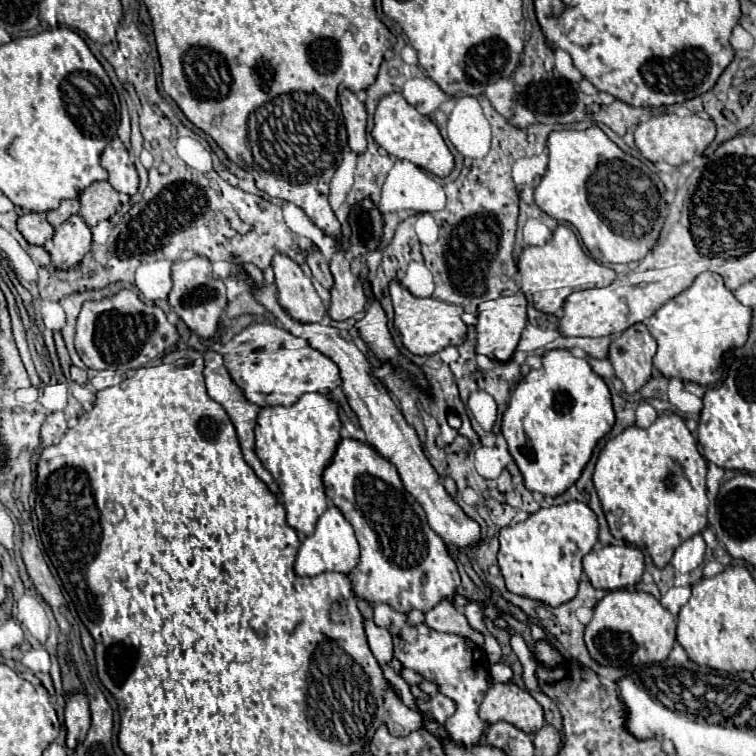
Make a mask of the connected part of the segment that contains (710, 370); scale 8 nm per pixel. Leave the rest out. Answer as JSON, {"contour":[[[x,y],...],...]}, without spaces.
{"contour":[[[702,272],[696,276],[692,286],[662,304],[654,316],[648,318],[648,330],[658,342],[654,368],[666,378],[710,386],[724,354],[736,346],[746,344],[750,320],[752,308],[736,300],[736,296],[724,286],[722,276],[714,272]]]}

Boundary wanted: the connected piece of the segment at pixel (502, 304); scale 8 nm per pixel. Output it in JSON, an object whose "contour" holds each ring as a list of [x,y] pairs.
{"contour":[[[522,292],[482,302],[478,306],[476,354],[484,354],[490,360],[498,360],[498,362],[510,360],[514,356],[514,350],[518,346],[518,340],[520,340],[520,334],[526,326],[526,320],[528,320],[526,318],[526,296]]]}

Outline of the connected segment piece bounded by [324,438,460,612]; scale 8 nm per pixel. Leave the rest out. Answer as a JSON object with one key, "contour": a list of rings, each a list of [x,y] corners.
{"contour":[[[342,438],[330,464],[324,470],[324,486],[326,496],[334,502],[334,506],[342,510],[344,518],[354,526],[356,538],[360,542],[360,562],[352,572],[348,572],[352,588],[360,598],[374,604],[390,604],[398,612],[428,612],[442,598],[452,600],[460,584],[458,568],[450,558],[444,540],[428,526],[424,510],[420,506],[414,506],[416,500],[410,492],[406,492],[392,462],[384,460],[384,456],[380,456],[376,448],[372,448],[368,442]]]}

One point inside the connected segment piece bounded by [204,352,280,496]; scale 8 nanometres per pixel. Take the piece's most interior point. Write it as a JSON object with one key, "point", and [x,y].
{"point":[220,387]}

